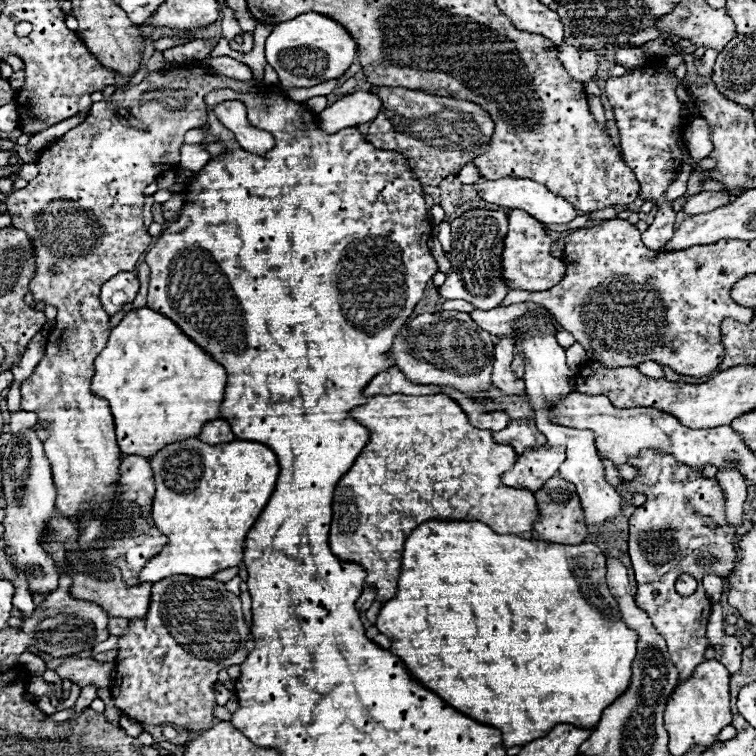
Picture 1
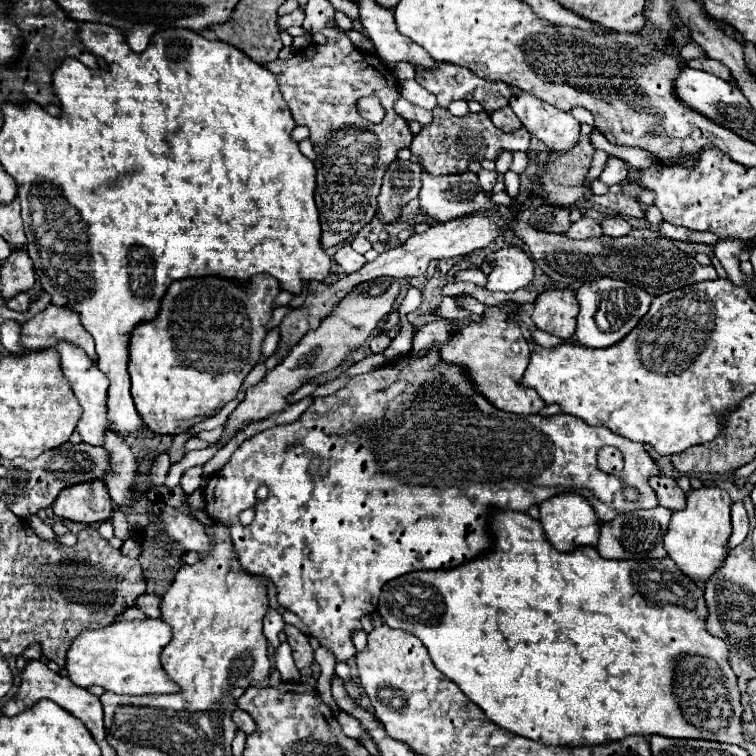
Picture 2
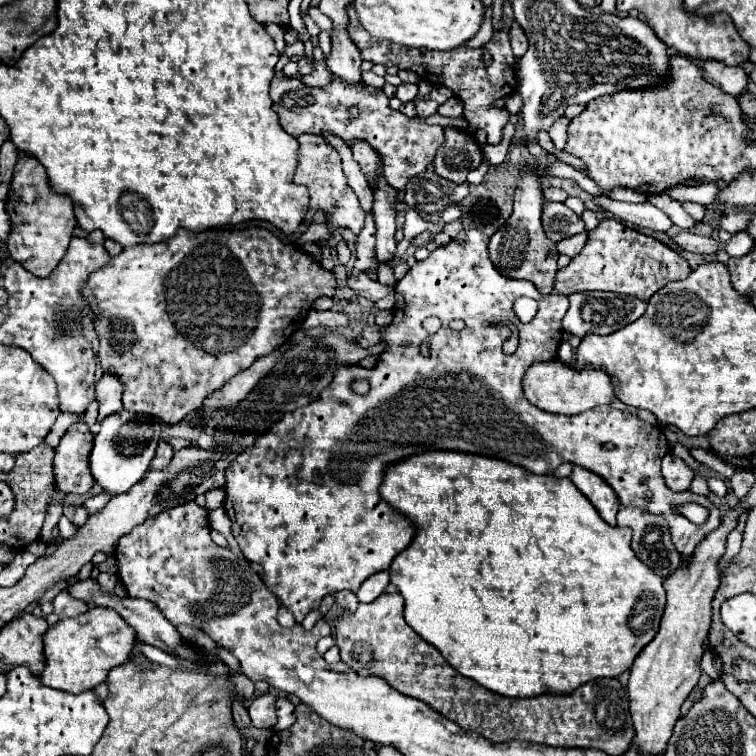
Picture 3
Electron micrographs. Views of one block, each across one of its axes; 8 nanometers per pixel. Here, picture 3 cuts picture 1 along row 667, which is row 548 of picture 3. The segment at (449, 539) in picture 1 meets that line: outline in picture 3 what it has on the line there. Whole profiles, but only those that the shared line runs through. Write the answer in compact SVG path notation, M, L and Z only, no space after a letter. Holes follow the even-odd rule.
M428 450L428 452L414 454L396 464L386 466L384 480L380 486L380 498L386 504L390 504L394 510L410 518L416 528L416 534L410 546L402 550L392 560L392 566L390 566L390 582L398 588L398 592L404 596L404 602L406 602L406 612L404 612L406 622L426 642L436 646L452 668L456 668L462 676L476 680L478 684L482 684L484 688L492 692L524 698L524 696L538 696L542 692L550 692L550 694L572 692L580 684L590 682L594 678L620 676L624 670L632 666L640 650L658 632L658 624L666 606L664 580L654 570L650 570L644 562L640 562L638 556L632 552L630 528L608 526L600 518L598 510L590 504L590 500L586 500L586 496L582 496L582 492L574 486L574 482L570 482L570 478L556 478L552 474L536 476L528 472L526 468L518 468L516 464L510 464L498 458L488 458L482 454L470 454L470 452L458 452L458 450Z

